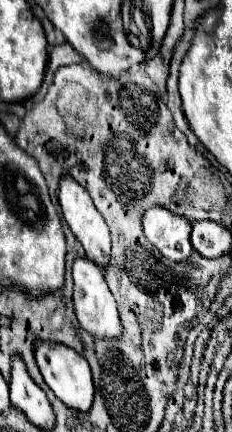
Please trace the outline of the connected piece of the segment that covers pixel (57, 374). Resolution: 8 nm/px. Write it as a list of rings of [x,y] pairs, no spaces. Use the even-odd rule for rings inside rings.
[[[37,342],[35,348],[35,358],[37,358],[37,366],[47,382],[47,386],[53,390],[53,394],[69,408],[85,412],[91,408],[93,404],[93,378],[91,378],[91,370],[87,366],[87,360],[83,360],[83,356],[79,356],[75,350],[67,348],[67,346],[57,346],[53,342]]]

